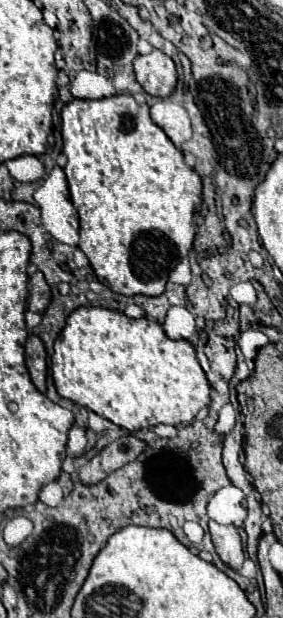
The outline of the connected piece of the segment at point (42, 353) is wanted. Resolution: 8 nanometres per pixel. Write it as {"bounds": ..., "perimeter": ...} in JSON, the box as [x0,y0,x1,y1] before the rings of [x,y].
{"bounds":[26,336,46,392],"perimeter":[[[30,336],[26,340],[26,368],[32,376],[32,382],[34,386],[40,390],[40,392],[46,392],[46,350],[44,350],[44,344],[38,336]]]}

